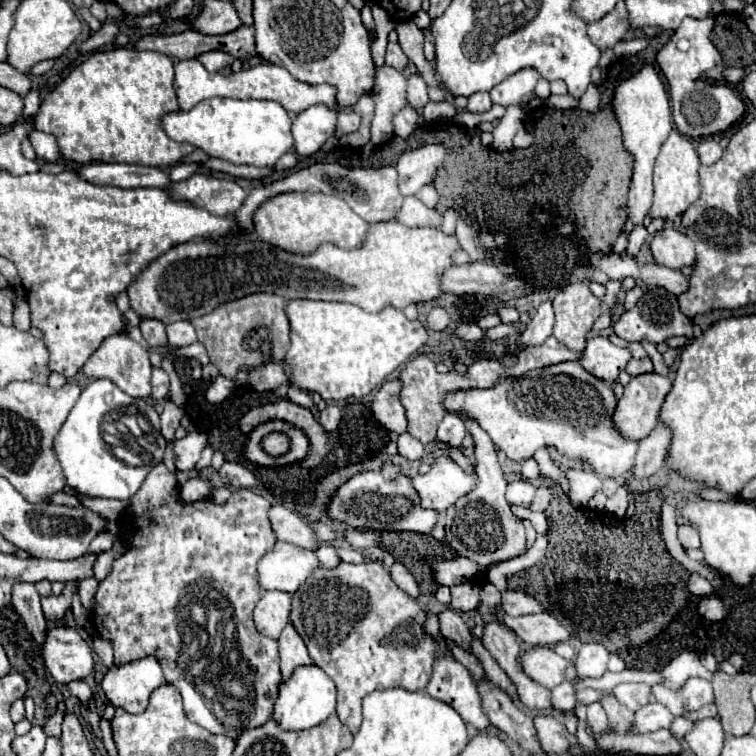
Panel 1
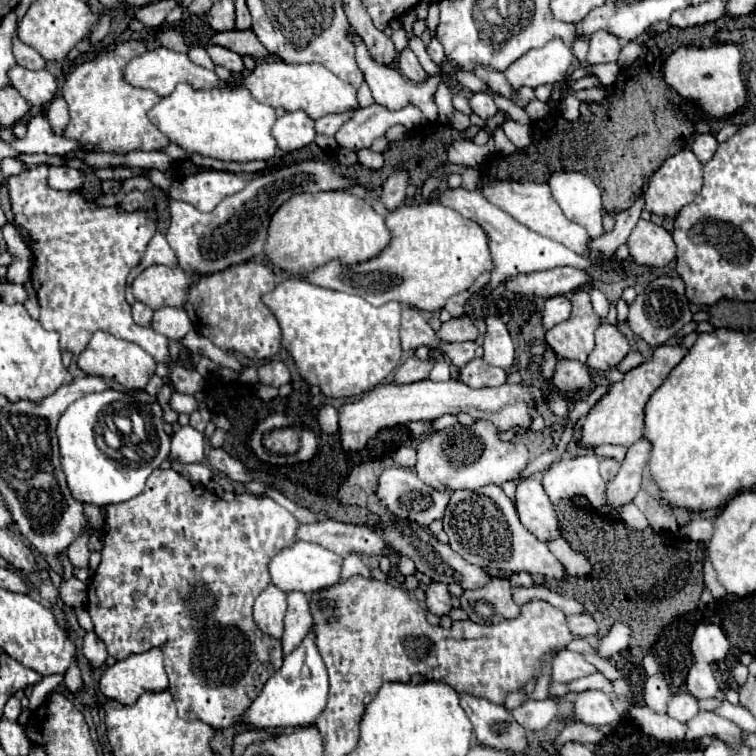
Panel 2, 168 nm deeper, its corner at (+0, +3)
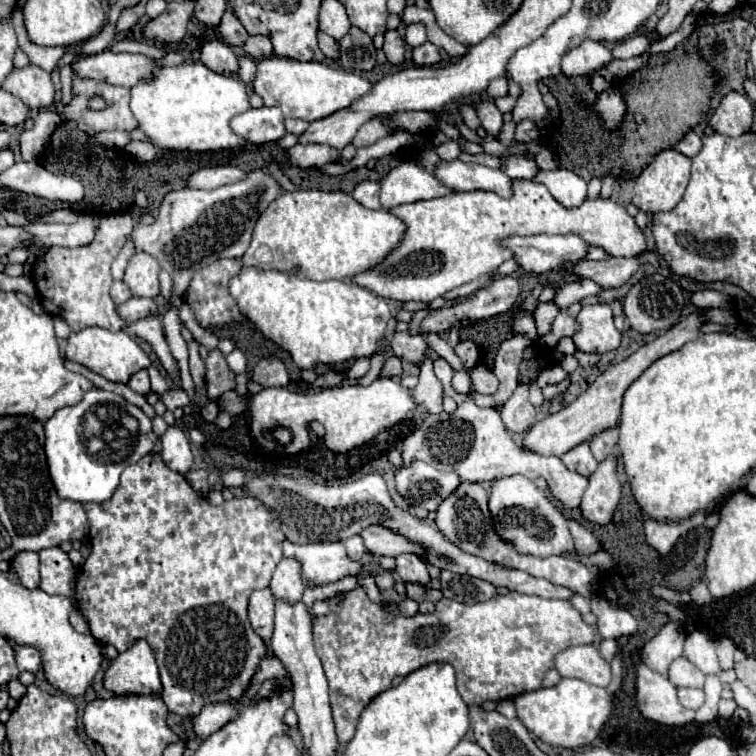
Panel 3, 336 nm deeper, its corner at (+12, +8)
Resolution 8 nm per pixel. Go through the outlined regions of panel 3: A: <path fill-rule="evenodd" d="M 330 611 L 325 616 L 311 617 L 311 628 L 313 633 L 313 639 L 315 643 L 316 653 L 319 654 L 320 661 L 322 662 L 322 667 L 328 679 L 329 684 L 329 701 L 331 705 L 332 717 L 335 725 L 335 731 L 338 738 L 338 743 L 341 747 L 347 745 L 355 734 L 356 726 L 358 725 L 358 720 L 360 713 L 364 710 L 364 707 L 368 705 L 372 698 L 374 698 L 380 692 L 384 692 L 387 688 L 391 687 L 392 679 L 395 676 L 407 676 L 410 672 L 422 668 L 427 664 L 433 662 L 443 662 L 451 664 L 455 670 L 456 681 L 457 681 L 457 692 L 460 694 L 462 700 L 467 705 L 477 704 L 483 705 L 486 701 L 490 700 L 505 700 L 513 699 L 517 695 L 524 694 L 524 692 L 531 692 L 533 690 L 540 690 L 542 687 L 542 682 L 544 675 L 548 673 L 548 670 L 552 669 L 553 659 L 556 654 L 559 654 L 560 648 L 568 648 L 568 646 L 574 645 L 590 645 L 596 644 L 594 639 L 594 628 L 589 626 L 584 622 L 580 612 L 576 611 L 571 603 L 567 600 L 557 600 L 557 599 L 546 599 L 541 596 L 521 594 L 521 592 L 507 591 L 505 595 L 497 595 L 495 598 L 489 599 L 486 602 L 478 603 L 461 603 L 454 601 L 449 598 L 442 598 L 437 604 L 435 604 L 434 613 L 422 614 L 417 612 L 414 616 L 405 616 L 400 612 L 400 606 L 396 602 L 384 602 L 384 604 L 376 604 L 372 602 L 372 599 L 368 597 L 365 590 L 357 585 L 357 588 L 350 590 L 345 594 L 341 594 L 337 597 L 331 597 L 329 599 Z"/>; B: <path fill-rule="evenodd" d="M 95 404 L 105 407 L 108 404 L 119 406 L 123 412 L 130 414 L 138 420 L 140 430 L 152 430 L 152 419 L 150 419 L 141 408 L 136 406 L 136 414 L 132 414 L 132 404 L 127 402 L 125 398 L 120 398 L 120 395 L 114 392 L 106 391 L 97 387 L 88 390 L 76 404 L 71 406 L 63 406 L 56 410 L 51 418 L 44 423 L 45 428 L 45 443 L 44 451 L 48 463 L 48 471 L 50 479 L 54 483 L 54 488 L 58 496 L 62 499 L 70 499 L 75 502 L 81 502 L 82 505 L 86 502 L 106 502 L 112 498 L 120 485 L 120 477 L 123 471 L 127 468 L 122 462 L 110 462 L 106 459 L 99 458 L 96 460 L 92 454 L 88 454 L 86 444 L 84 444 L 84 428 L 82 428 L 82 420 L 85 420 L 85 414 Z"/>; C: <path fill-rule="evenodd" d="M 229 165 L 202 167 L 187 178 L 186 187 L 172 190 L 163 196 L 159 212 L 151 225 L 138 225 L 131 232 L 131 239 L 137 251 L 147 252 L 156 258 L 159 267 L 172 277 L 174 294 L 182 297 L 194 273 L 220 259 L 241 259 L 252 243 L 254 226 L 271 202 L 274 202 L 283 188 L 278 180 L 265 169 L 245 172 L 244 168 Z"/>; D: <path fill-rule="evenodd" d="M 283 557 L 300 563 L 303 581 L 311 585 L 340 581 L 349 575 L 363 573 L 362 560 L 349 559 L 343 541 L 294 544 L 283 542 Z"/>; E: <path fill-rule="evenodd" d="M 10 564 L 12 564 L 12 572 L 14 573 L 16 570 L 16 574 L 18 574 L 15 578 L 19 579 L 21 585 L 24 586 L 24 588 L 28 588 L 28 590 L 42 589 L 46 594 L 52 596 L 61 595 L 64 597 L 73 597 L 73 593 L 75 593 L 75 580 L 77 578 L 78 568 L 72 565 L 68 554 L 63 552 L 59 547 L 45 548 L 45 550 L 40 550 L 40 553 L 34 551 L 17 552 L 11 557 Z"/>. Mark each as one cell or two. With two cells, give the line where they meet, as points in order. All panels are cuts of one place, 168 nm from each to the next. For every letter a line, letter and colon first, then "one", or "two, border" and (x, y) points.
A: one
B: one
C: two, border (246, 172), (243, 177), (234, 183), (227, 183), (212, 189), (184, 187)
D: one
E: two, border (39, 553), (39, 571), (40, 588)

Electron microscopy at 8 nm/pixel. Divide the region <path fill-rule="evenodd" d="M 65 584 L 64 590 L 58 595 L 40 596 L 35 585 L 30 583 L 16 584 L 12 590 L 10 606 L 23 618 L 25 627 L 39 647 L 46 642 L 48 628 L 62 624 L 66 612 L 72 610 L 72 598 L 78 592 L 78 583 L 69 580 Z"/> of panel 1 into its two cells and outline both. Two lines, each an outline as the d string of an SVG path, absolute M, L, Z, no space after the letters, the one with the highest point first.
M69 580L65 584L61 594L50 594L40 598L44 617L50 626L62 624L66 618L66 612L72 610L72 598L78 592L78 583Z
M30 583L16 584L12 590L11 607L26 623L25 627L32 634L33 640L44 646L46 635L50 627L42 611L40 594L36 592L35 585Z

